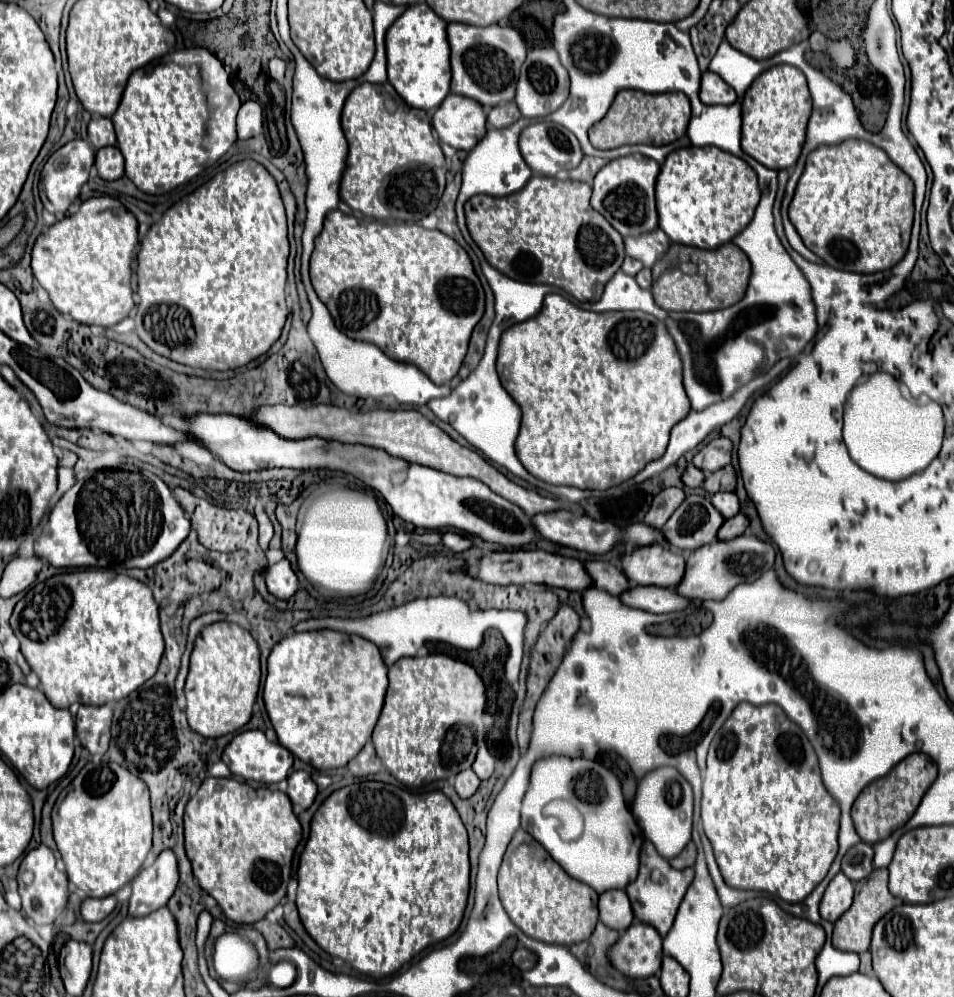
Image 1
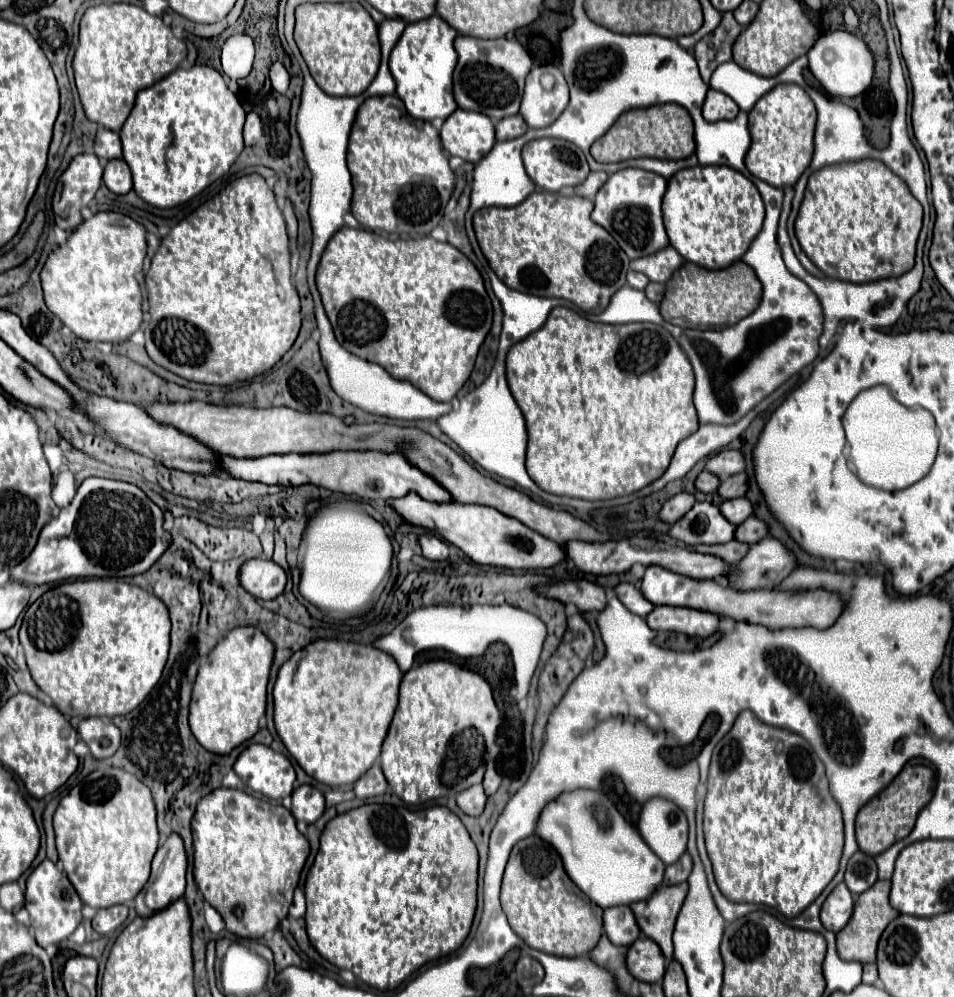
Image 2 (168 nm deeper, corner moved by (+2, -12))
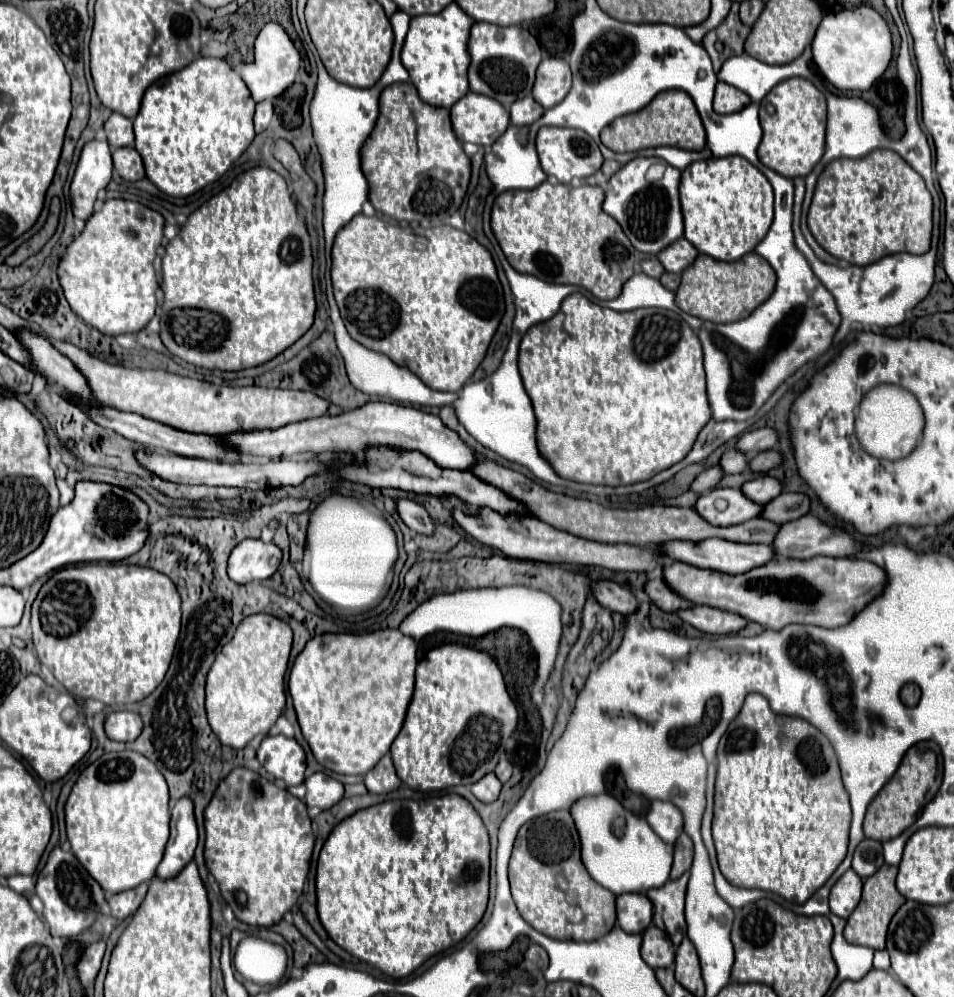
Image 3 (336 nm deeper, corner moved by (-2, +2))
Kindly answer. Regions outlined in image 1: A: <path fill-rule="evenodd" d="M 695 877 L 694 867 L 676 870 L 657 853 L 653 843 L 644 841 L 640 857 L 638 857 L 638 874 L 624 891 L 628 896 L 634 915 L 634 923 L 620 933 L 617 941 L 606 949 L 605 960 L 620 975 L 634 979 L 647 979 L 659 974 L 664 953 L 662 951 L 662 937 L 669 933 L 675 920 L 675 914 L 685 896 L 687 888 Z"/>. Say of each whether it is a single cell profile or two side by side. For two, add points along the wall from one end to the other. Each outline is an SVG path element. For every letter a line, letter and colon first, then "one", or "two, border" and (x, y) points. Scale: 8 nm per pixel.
A: two, border (635, 920), (648, 923), (662, 936)

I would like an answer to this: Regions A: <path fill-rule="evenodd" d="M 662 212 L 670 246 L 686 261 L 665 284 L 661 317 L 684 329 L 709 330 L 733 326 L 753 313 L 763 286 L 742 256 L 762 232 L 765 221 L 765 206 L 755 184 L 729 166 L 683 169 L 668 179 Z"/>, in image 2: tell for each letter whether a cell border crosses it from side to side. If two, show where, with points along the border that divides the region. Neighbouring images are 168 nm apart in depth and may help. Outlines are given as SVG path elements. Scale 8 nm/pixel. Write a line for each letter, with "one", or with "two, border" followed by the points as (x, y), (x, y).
A: two, border (741, 260), (739, 259), (721, 269), (709, 269), (691, 261), (685, 261)

